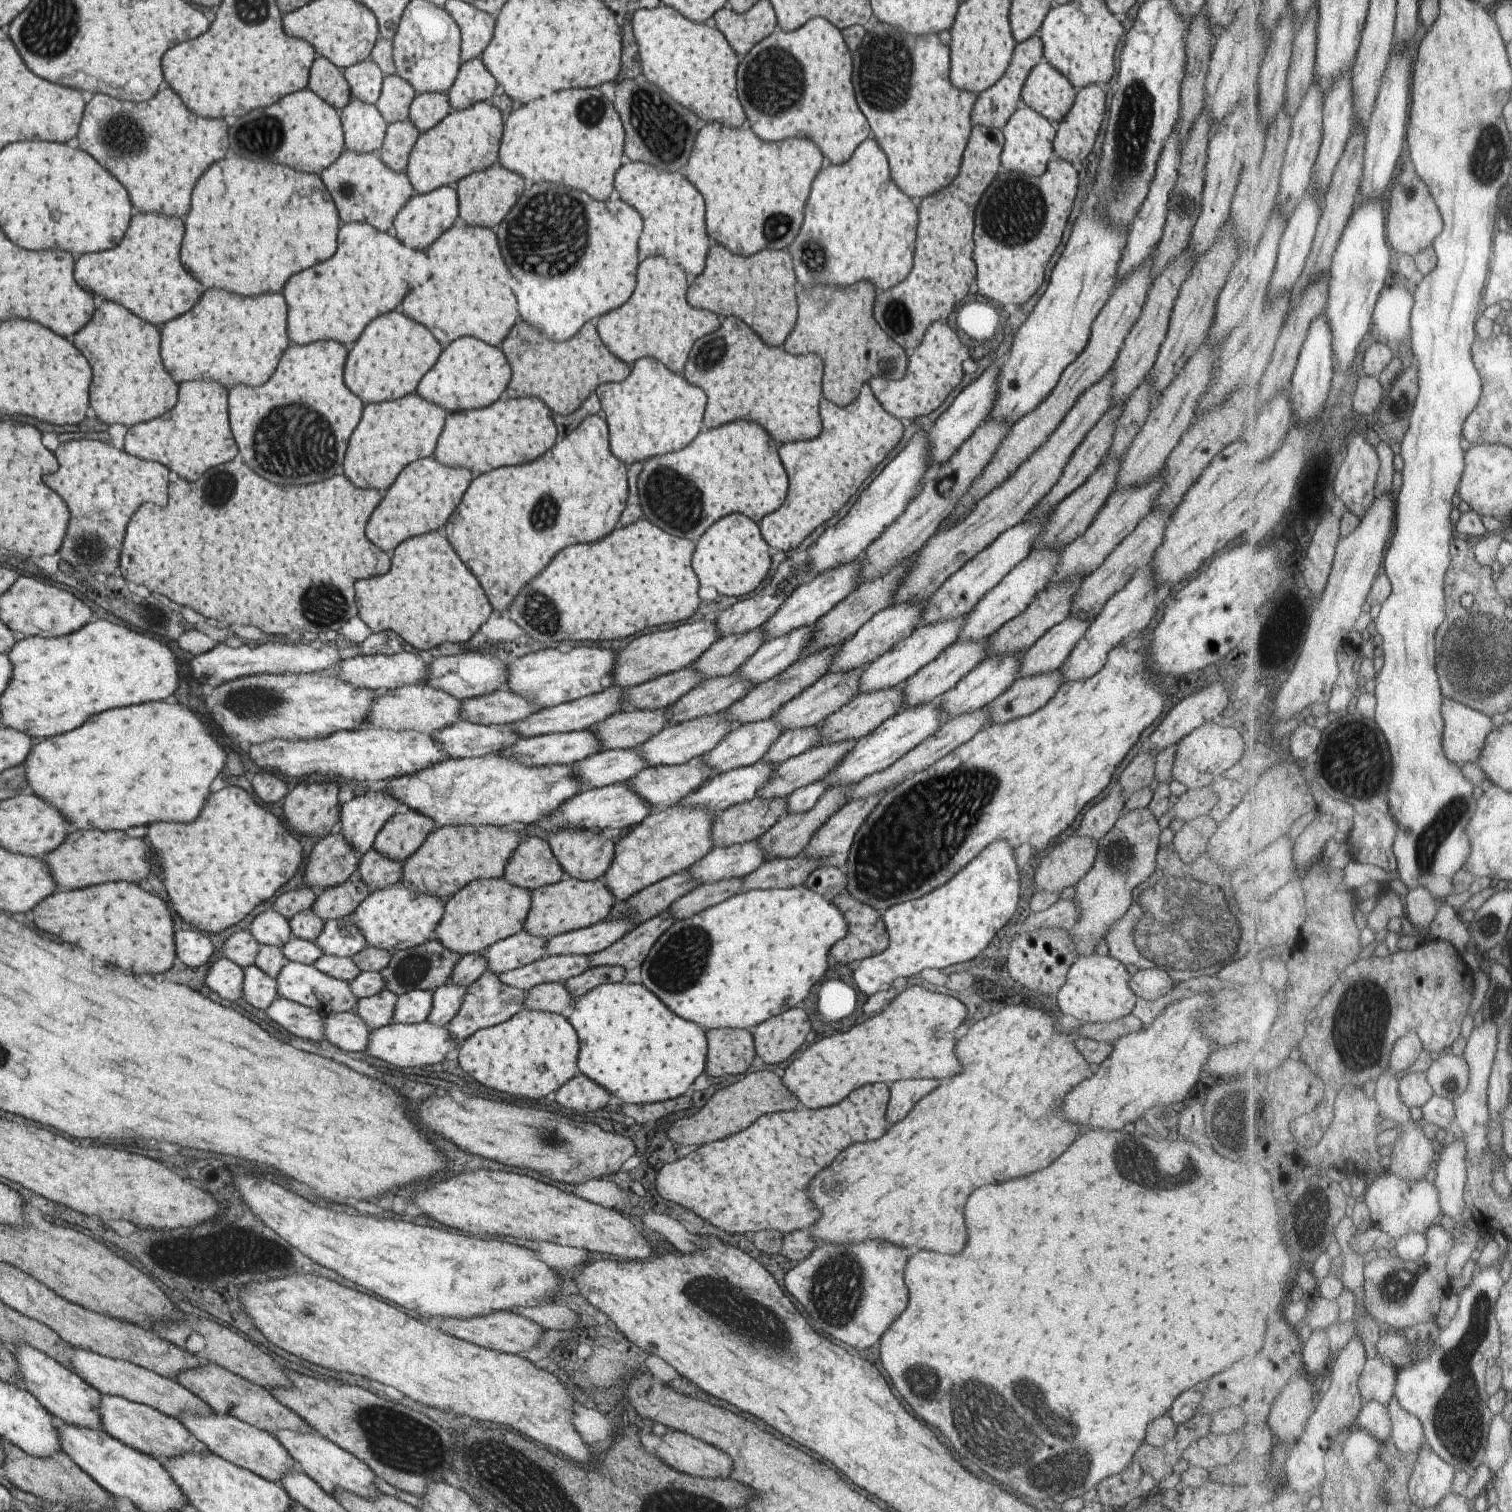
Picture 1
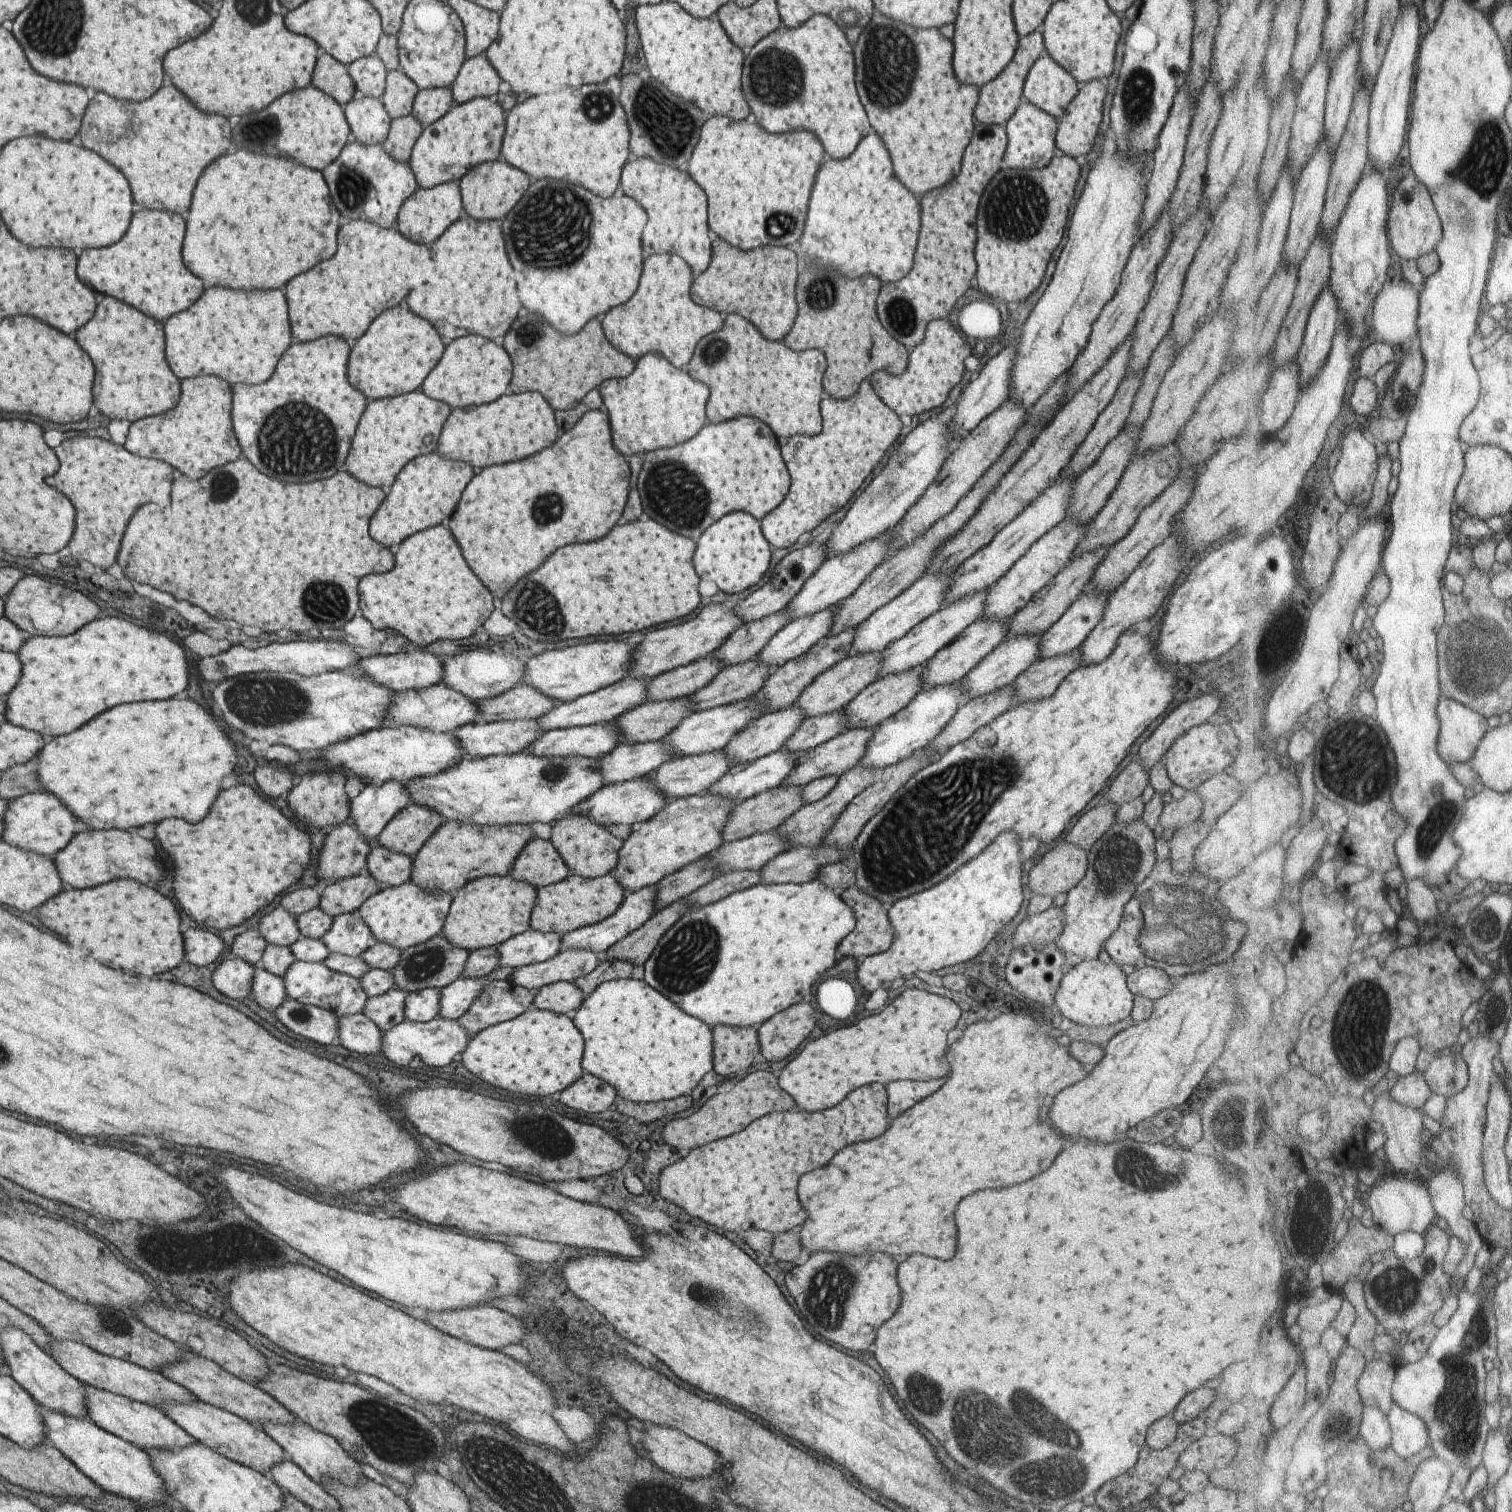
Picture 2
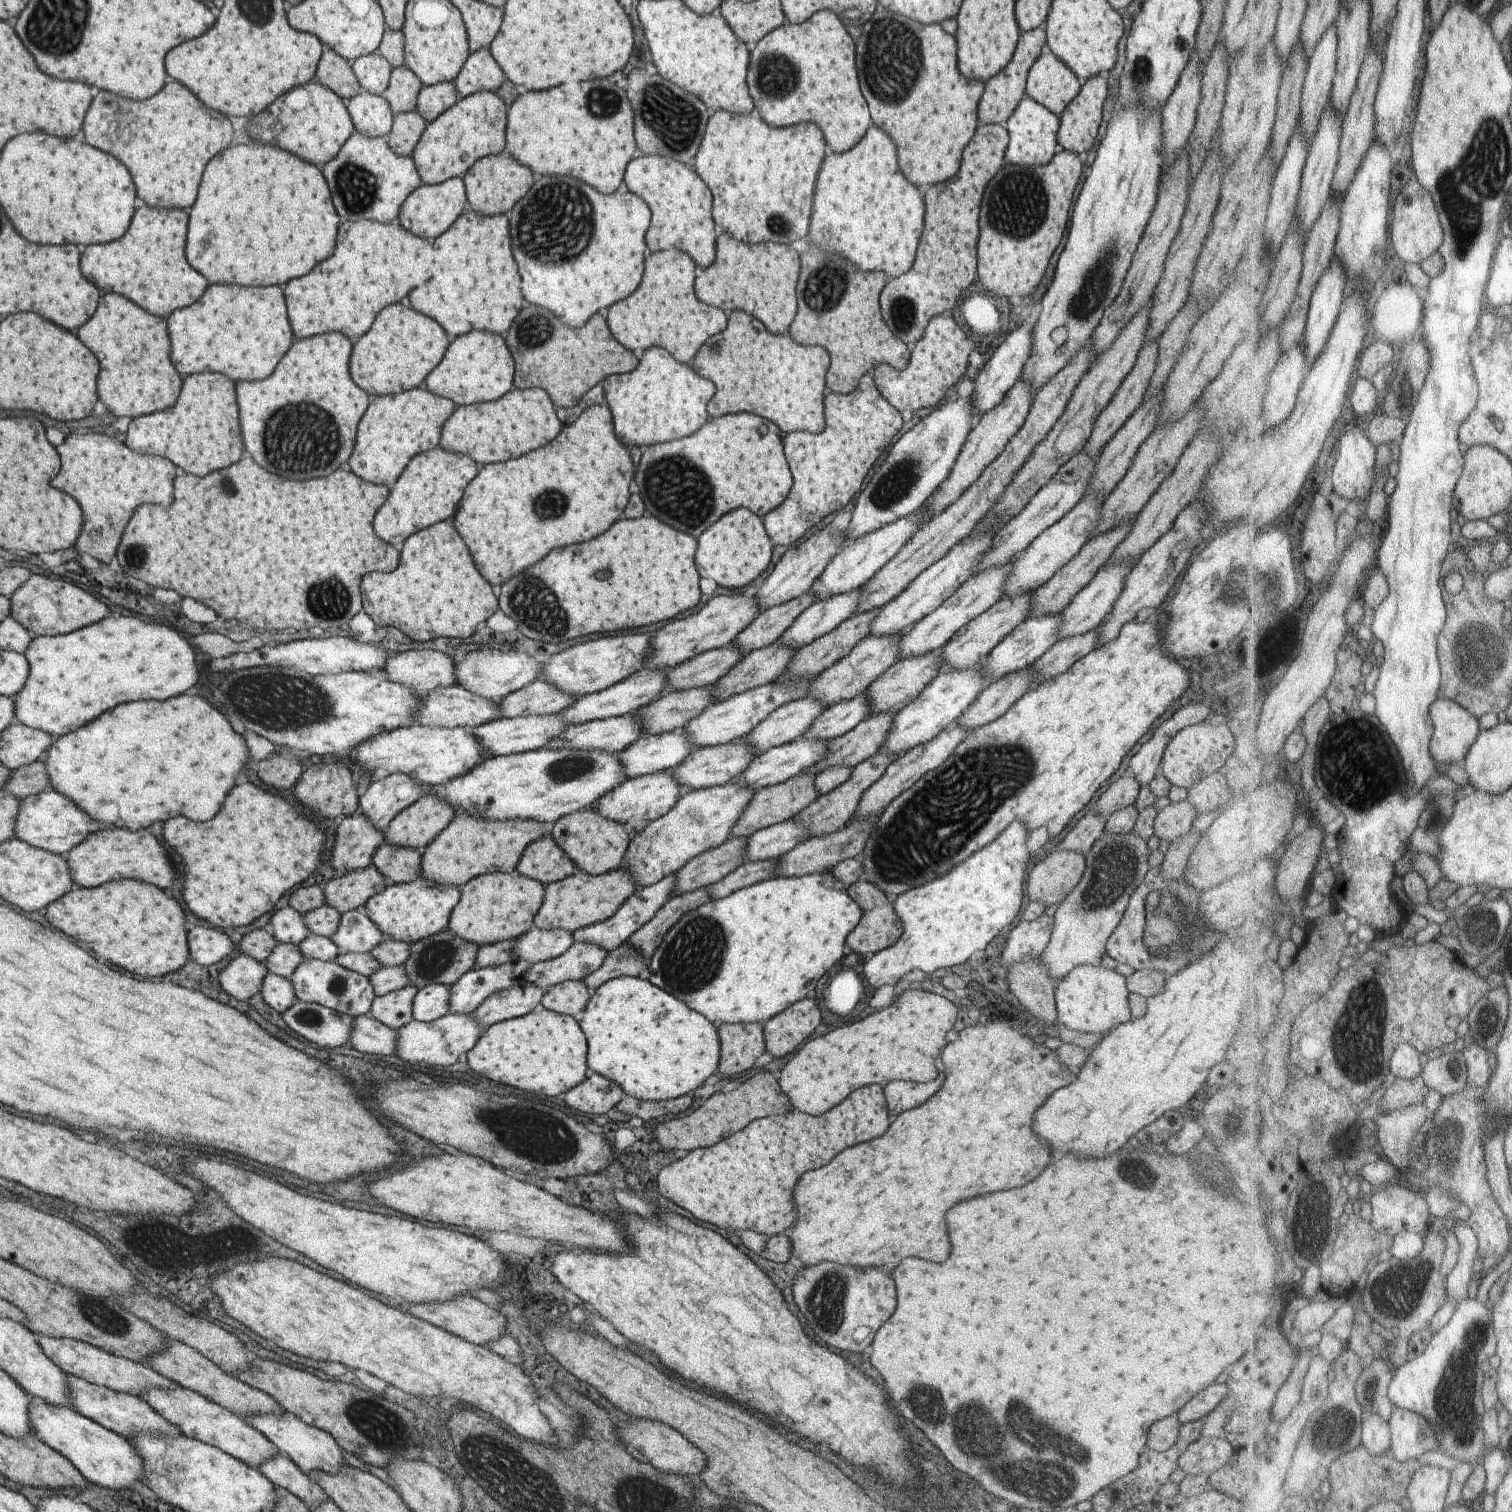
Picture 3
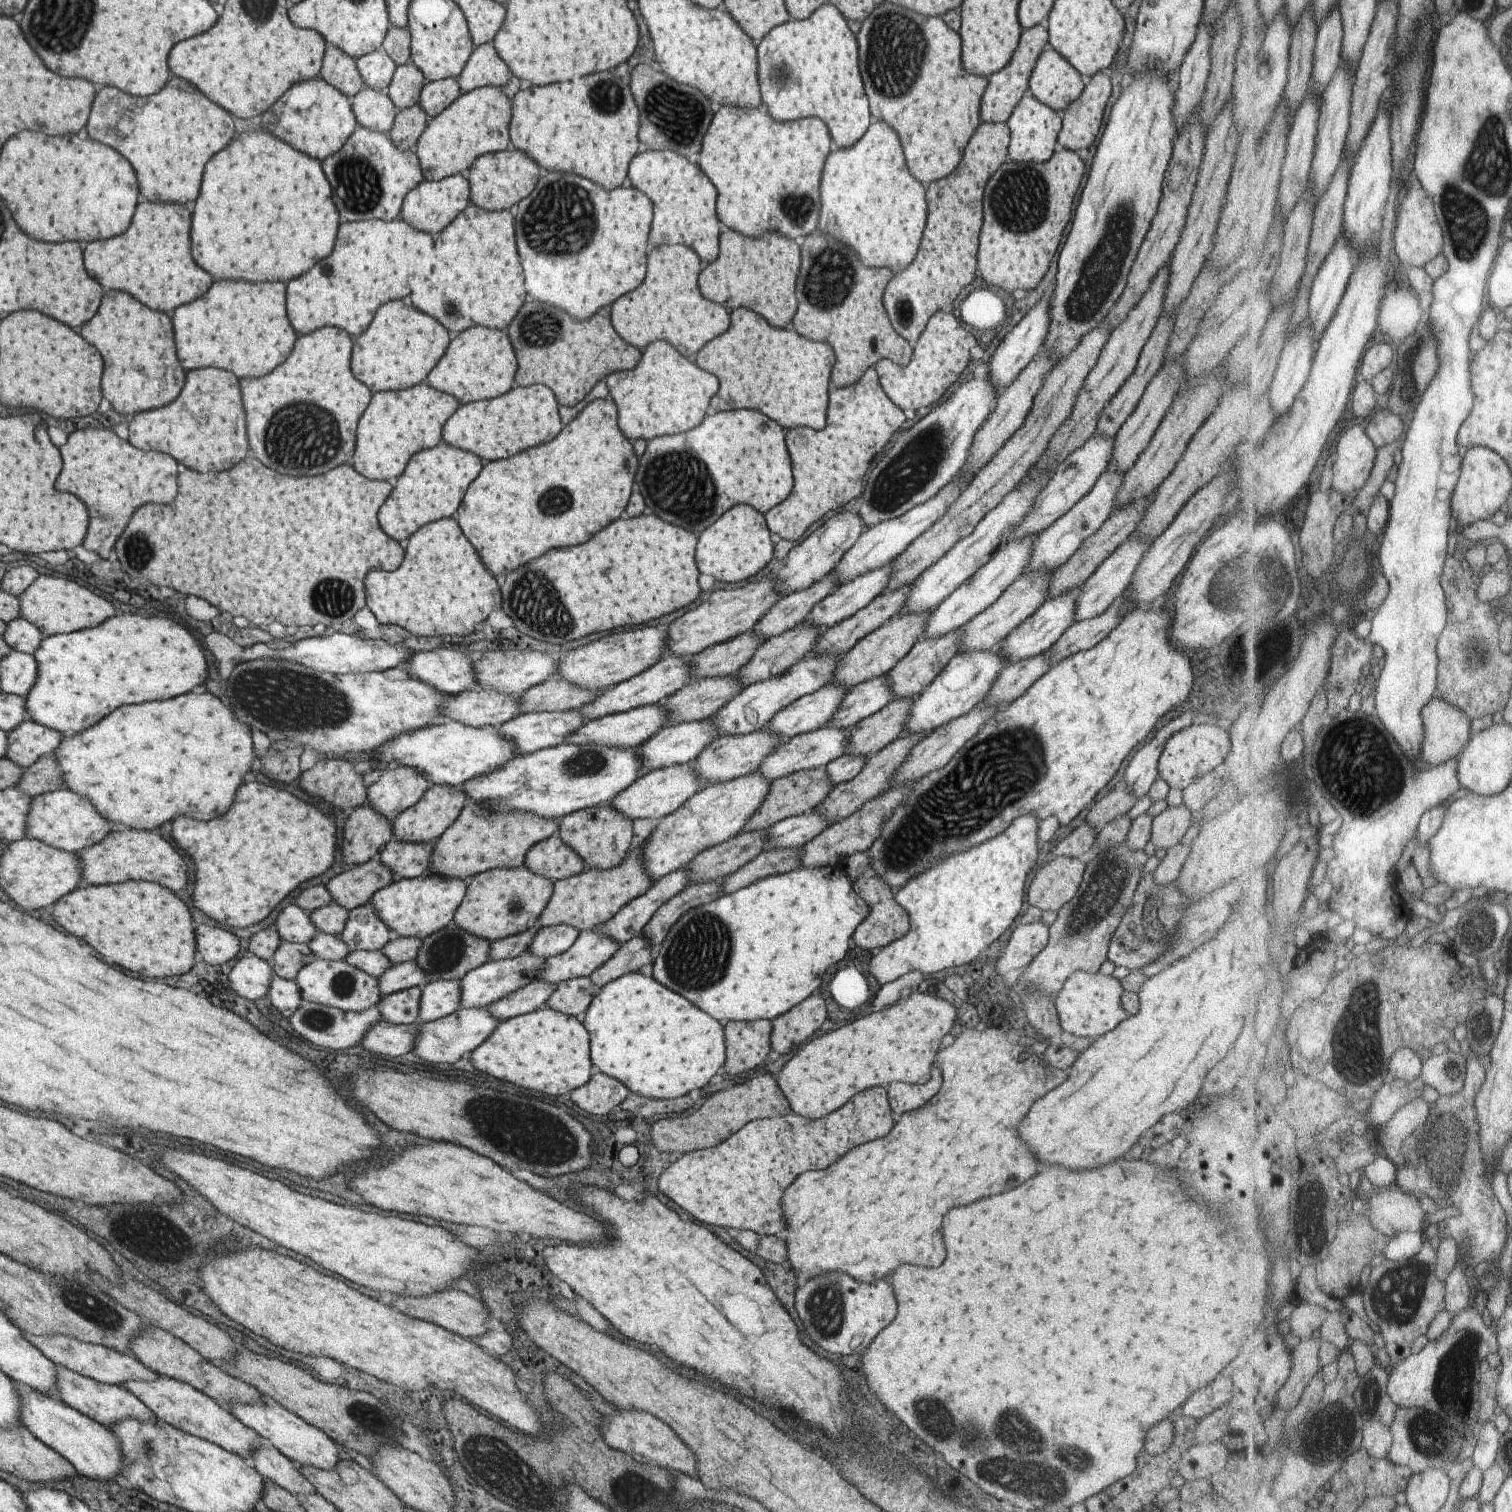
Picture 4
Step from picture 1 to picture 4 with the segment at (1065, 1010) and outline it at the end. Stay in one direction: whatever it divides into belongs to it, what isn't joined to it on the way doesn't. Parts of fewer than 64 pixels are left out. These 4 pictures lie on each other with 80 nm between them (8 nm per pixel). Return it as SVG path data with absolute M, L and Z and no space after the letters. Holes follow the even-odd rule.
M1098 971L1072 972L1053 998L1060 1027L1072 1035L1087 1037L1090 1040L1109 1032L1127 1018L1121 1004L1122 992L1120 982L1111 975L1101 974Z

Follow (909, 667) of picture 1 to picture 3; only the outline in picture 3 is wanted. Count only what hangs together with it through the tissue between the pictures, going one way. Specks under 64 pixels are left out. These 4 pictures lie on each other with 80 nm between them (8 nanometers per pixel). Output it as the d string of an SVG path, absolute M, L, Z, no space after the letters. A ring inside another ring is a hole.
M1012 562L1000 567L991 567L982 573L976 574L961 583L955 592L927 616L914 622L898 640L896 660L900 661L911 657L921 657L930 651L939 650L950 638L970 620L985 612L995 604L1001 594L1003 581L1010 573Z

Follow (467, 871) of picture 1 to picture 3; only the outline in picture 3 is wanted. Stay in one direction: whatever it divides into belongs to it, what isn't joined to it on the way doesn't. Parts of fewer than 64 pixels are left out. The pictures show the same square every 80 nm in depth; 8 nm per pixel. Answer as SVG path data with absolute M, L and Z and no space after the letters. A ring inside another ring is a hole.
M457 814L420 850L420 876L429 883L455 885L459 888L473 877L485 873L513 872L524 848L541 838L543 832L541 823L529 819L501 822Z

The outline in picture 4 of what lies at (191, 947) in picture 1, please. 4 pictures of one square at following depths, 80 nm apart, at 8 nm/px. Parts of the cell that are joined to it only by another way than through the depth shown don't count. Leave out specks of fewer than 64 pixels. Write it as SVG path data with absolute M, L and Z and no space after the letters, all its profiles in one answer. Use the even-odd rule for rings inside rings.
M196 925L194 930L195 946L199 946L199 954L205 964L223 964L235 958L239 950L239 942L233 934L219 930L217 925Z

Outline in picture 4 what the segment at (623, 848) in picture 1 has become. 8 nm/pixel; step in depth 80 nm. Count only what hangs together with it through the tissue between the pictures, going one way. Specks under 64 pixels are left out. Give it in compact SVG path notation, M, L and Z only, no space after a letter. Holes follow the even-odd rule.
M758 772L749 773L728 781L721 781L716 783L707 784L695 791L685 802L682 802L674 811L671 811L667 816L661 817L656 820L658 823L653 826L650 833L647 835L646 839L640 845L640 862L643 865L644 873L648 878L655 882L658 878L661 878L667 873L676 871L677 869L685 868L690 860L699 852L715 845L721 844L724 840L735 836L737 833L741 832L743 825L746 824L747 819L755 812L755 809L759 806L759 803L764 799L764 796L767 794L768 786L770 782L767 779L764 779L760 776Z

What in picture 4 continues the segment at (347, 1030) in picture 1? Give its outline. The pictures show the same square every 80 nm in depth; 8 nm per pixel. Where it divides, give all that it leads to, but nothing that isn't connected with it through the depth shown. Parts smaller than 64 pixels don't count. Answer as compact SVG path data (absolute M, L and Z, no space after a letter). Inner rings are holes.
M418 1018L410 1025L394 1025L380 1020L363 1033L363 1037L358 1043L365 1050L385 1056L385 1058L407 1056L407 1052L410 1052L412 1047L416 1030L421 1023L423 1022Z

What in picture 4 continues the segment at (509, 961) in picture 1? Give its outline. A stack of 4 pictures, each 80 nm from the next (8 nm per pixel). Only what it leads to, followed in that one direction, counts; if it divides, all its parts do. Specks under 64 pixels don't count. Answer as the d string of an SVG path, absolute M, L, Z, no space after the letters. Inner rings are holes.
M565 925L539 928L525 952L543 959L560 955L575 942L578 934L576 928Z

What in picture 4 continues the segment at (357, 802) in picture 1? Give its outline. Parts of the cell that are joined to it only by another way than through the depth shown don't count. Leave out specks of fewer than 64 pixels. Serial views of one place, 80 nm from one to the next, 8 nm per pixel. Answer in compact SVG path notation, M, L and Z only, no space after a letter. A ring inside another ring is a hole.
M398 765L392 770L384 770L378 780L366 788L365 804L390 823L403 810L413 806L429 786L418 772Z

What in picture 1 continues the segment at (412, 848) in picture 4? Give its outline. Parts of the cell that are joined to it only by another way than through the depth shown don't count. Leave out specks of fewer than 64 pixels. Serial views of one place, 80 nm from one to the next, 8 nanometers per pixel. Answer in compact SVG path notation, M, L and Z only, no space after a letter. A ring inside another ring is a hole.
M371 848L361 854L359 866L355 872L372 893L397 883L402 876L402 864L399 861L388 859Z

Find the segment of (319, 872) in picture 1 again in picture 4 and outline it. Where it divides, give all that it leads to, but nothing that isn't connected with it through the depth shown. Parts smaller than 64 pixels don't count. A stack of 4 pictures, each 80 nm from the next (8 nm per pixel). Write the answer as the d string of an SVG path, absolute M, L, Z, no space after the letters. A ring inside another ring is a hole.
M368 804L349 810L340 843L342 861L346 867L366 863L393 838L388 820Z

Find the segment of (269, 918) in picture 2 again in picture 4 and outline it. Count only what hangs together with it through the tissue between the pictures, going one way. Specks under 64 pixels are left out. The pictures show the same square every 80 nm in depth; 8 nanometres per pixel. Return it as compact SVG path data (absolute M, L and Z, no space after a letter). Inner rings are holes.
M295 904L284 907L272 926L280 940L288 943L307 944L318 931L309 920L309 915Z

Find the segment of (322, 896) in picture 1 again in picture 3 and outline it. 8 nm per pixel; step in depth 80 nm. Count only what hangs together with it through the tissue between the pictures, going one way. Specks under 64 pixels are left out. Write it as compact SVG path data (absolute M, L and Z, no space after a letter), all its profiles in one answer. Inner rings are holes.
M369 865L329 880L322 890L324 904L340 914L364 904L374 894L381 892L387 882L379 871Z

